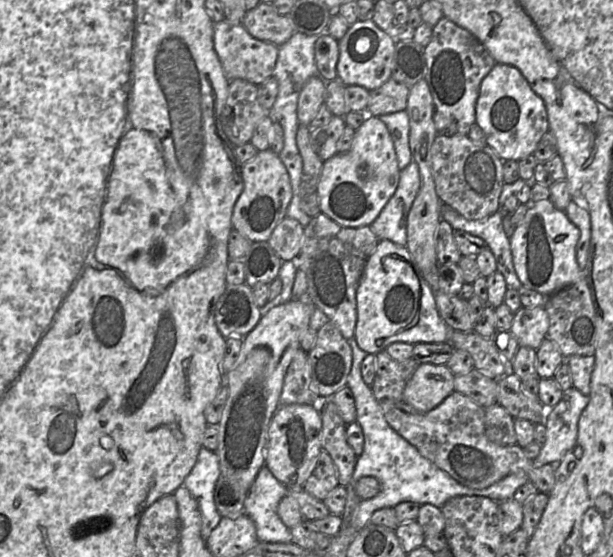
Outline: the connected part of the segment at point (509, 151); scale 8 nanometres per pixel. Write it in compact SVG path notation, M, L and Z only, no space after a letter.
M495 63L481 82L476 102L476 120L486 136L486 143L502 160L516 160L533 155L541 138L549 132L546 105L522 73L504 63Z

